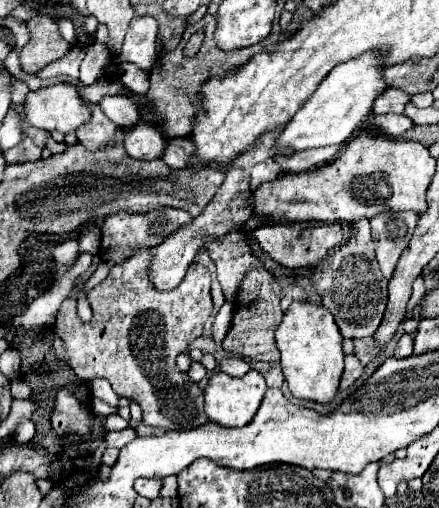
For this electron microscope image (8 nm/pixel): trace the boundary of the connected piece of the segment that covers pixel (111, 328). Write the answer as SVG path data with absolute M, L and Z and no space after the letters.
M140 250L130 260L110 268L108 278L88 292L94 314L90 322L82 322L76 314L76 300L66 298L56 316L56 330L66 344L68 364L80 380L90 382L94 378L106 378L118 396L126 396L142 406L146 426L160 426L164 430L192 430L208 424L208 416L204 416L204 394L198 386L194 386L186 372L178 370L176 356L186 352L188 346L204 332L204 324L214 308L210 296L212 278L206 266L192 264L178 288L160 292L148 278L148 262L150 250Z

